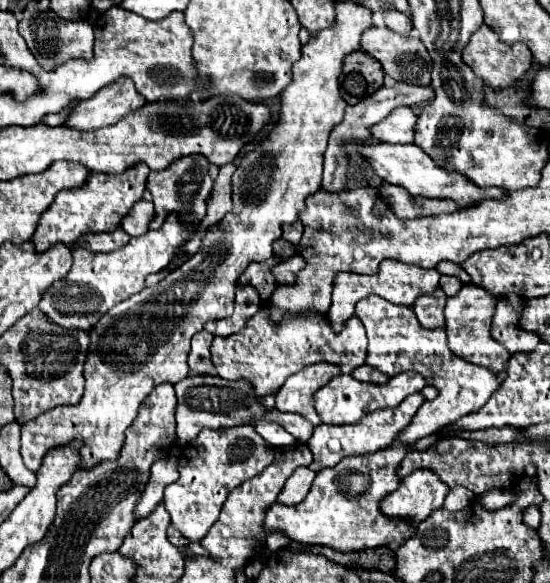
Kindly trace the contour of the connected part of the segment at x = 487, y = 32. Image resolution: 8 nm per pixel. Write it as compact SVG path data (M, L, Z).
M487 25L479 27L479 31L475 31L469 39L469 43L465 45L461 59L465 65L469 65L473 69L473 73L477 77L483 79L485 85L491 87L507 87L511 83L515 83L521 75L527 73L527 69L531 67L531 51L529 47L525 47L525 43L513 43L513 45L505 45L499 41L497 33L493 29L489 29Z

